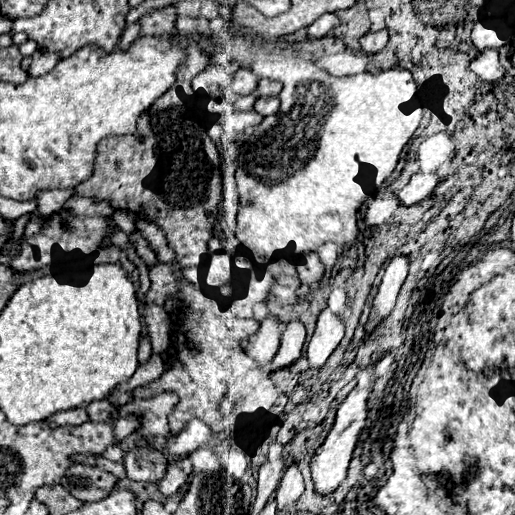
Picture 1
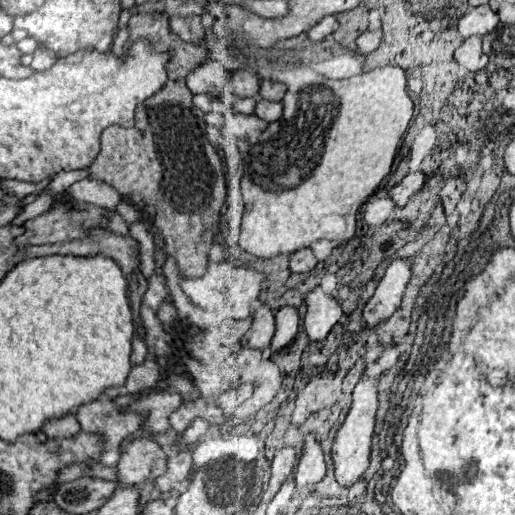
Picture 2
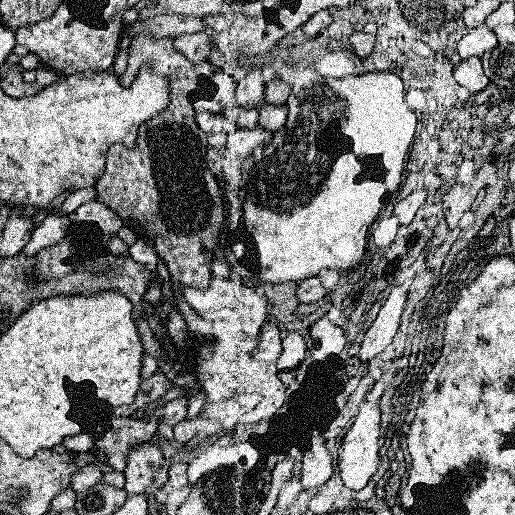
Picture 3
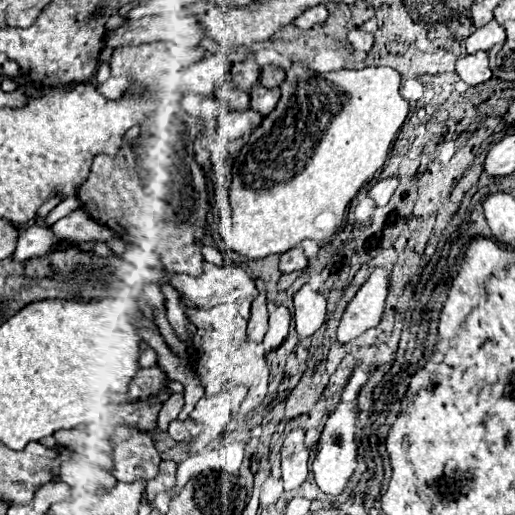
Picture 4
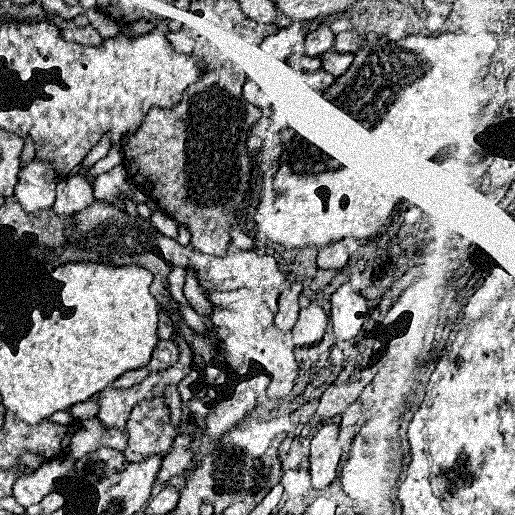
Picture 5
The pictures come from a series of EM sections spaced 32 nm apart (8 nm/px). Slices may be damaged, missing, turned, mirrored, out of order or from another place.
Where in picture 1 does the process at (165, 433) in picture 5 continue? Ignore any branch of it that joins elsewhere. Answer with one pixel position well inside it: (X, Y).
(145, 463)

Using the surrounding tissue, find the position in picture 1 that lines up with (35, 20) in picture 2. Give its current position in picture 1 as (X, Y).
(35, 22)

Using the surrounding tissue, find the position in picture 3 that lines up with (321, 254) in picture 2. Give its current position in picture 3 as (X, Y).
(331, 283)

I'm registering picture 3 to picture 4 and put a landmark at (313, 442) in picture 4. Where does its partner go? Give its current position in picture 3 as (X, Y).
(335, 444)

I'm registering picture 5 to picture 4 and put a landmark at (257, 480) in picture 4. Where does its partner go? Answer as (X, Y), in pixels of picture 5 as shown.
(284, 471)

